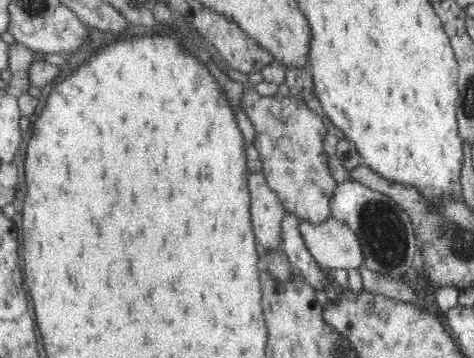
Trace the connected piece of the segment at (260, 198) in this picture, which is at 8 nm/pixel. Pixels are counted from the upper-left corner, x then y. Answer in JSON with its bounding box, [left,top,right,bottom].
[249,172,286,251]

